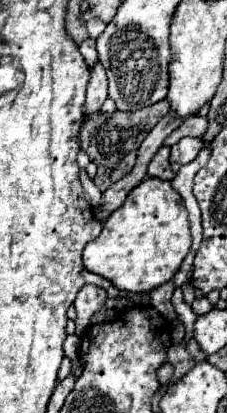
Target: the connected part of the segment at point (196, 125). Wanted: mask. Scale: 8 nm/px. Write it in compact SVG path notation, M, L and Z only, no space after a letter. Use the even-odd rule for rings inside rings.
M193 115L191 119L185 119L185 121L181 123L181 127L175 129L175 131L167 137L163 145L171 147L186 136L201 139L201 137L205 135L205 131L207 131L207 123L209 123L209 121L207 121L207 117Z

